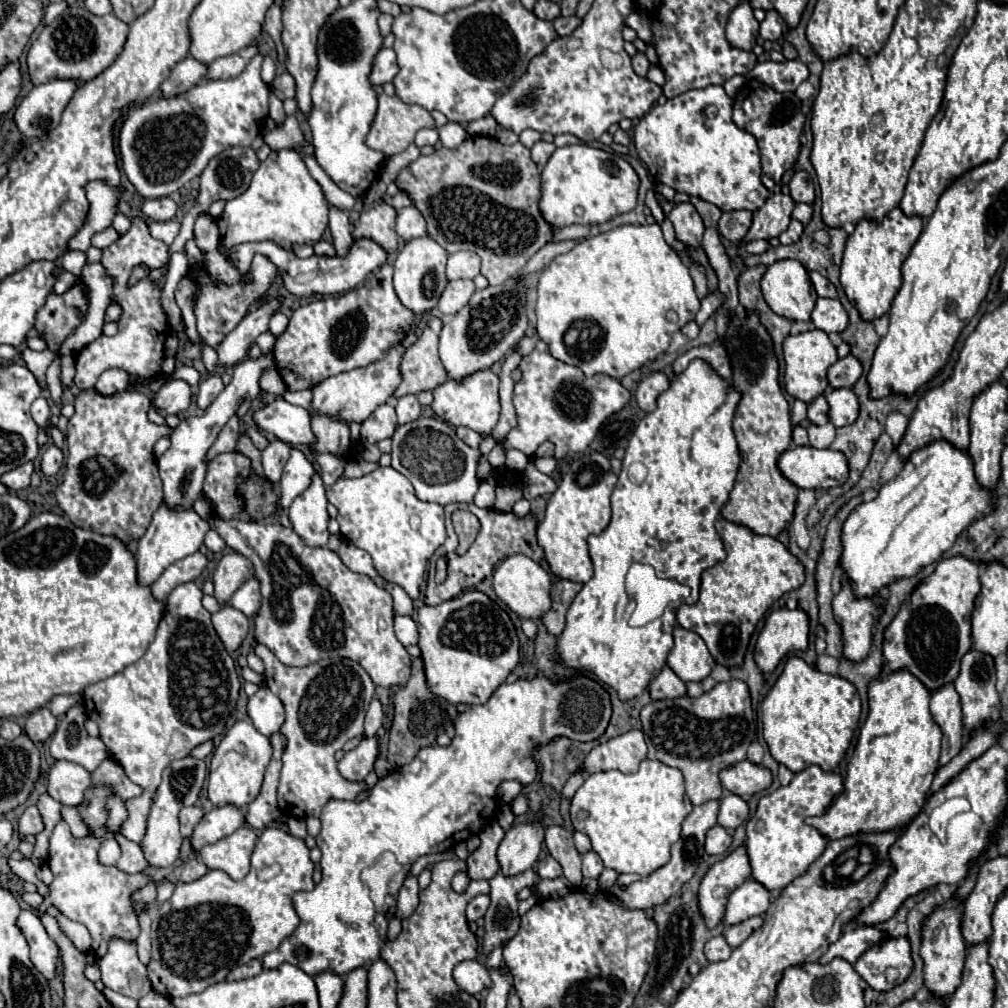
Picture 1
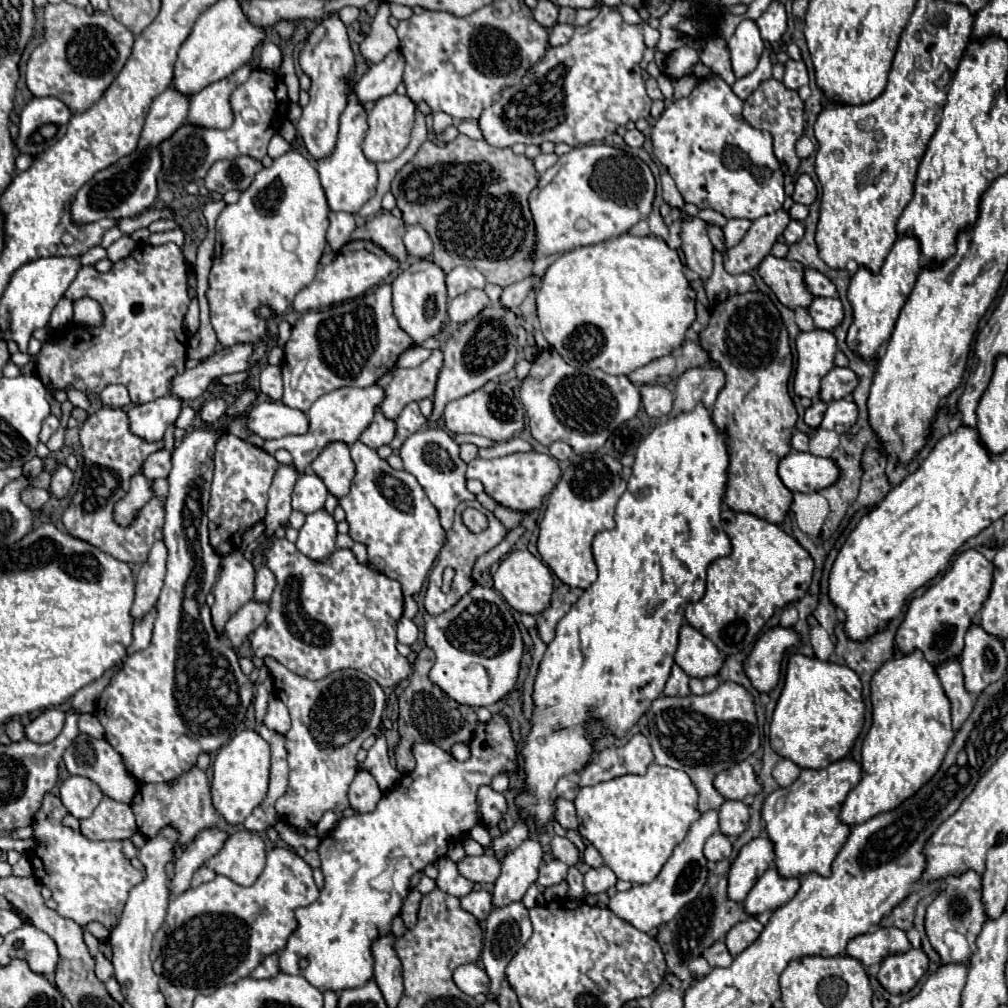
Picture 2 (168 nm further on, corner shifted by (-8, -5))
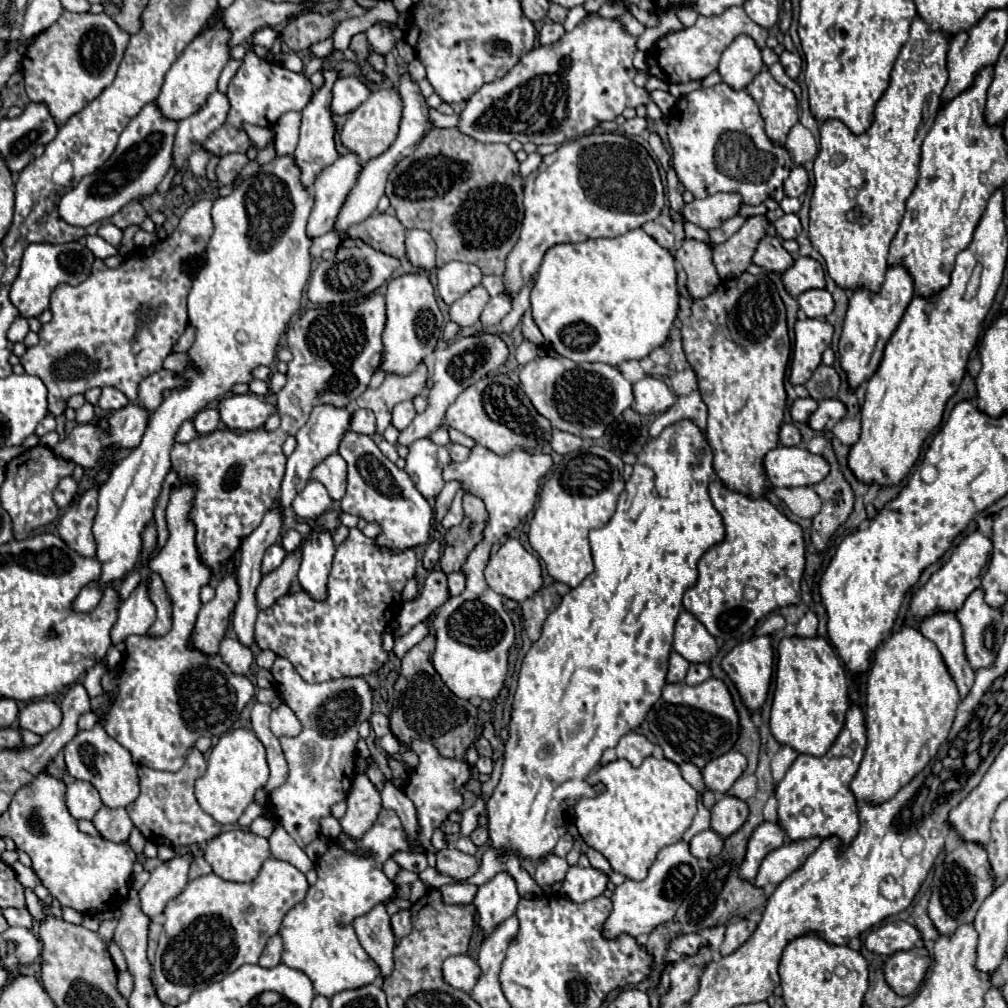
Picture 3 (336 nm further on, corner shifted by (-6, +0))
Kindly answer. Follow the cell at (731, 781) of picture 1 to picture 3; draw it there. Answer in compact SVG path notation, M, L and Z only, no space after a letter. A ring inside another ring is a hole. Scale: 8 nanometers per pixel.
M730 750L728 754L708 762L708 766L702 770L702 778L710 790L726 794L734 786L734 782L742 776L744 770L746 758L740 752Z

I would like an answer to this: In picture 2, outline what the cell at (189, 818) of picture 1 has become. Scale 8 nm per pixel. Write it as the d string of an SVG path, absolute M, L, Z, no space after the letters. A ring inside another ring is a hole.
M192 767L182 777L176 777L172 783L144 783L140 785L138 793L132 799L132 811L138 823L138 831L146 839L154 839L162 827L174 827L178 831L176 841L176 853L180 853L188 843L196 839L196 835L204 829L216 827L220 821L220 815L214 811L212 799L210 799L210 783L202 769Z

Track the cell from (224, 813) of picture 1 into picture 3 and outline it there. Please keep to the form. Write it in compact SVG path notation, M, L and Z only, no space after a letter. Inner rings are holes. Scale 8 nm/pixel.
M182 854L168 862L162 862L152 870L150 880L140 890L140 906L150 918L162 914L164 906L176 898L188 884L188 868L192 864L192 854Z

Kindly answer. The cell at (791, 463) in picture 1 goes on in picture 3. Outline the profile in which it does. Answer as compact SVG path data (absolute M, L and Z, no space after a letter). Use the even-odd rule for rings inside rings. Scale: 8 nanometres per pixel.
M778 446L764 458L772 486L812 486L828 476L828 462L800 446Z

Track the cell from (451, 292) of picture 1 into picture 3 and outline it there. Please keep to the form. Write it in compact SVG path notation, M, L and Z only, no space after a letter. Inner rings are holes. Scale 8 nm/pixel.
M476 286L470 292L466 292L462 298L450 304L450 320L458 326L472 326L478 322L484 306L488 304L490 296L484 286Z

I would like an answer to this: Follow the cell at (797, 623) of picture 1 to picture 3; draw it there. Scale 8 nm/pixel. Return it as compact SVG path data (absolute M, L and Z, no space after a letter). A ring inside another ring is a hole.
M754 636L734 646L722 660L722 668L736 684L744 704L750 710L758 710L770 690L772 680L772 638Z

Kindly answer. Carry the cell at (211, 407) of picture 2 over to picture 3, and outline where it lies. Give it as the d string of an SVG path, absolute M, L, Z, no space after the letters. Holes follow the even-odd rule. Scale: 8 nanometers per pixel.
M204 408L202 412L196 414L194 418L194 428L200 432L200 434L210 434L218 428L220 424L220 412L216 408Z

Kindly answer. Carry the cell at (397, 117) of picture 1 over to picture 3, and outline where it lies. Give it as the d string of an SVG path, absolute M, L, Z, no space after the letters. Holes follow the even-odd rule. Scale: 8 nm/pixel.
M376 90L370 94L370 98L366 102L362 102L354 112L348 114L346 118L346 124L342 126L342 144L356 152L360 156L360 162L366 164L368 160L380 156L382 152L388 150L388 146L396 140L396 134L398 134L398 124L400 124L400 118L402 118L402 98L396 90Z

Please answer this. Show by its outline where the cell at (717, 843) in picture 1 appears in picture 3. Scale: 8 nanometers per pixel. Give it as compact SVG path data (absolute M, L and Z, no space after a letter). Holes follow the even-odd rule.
M704 830L690 840L690 850L696 858L712 858L720 854L722 848L724 848L724 840L714 830Z

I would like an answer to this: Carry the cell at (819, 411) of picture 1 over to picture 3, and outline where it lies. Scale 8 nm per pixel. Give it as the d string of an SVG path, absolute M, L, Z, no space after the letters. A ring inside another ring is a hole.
M798 398L792 404L792 420L794 422L808 422L808 418L816 412L818 402L814 398Z

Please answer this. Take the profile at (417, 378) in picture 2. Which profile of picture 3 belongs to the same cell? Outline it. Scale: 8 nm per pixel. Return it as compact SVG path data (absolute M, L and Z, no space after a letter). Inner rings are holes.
M418 364L416 370L408 376L400 374L386 374L386 380L378 388L368 388L360 398L356 398L358 408L368 408L376 414L376 434L382 434L386 426L392 422L392 408L398 402L412 400L418 394L426 392L428 382L428 368L426 364Z

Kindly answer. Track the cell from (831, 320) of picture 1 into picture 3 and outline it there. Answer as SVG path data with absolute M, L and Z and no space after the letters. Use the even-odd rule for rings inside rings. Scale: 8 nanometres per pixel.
M806 290L798 296L798 304L808 318L826 318L834 310L834 298L828 290Z

